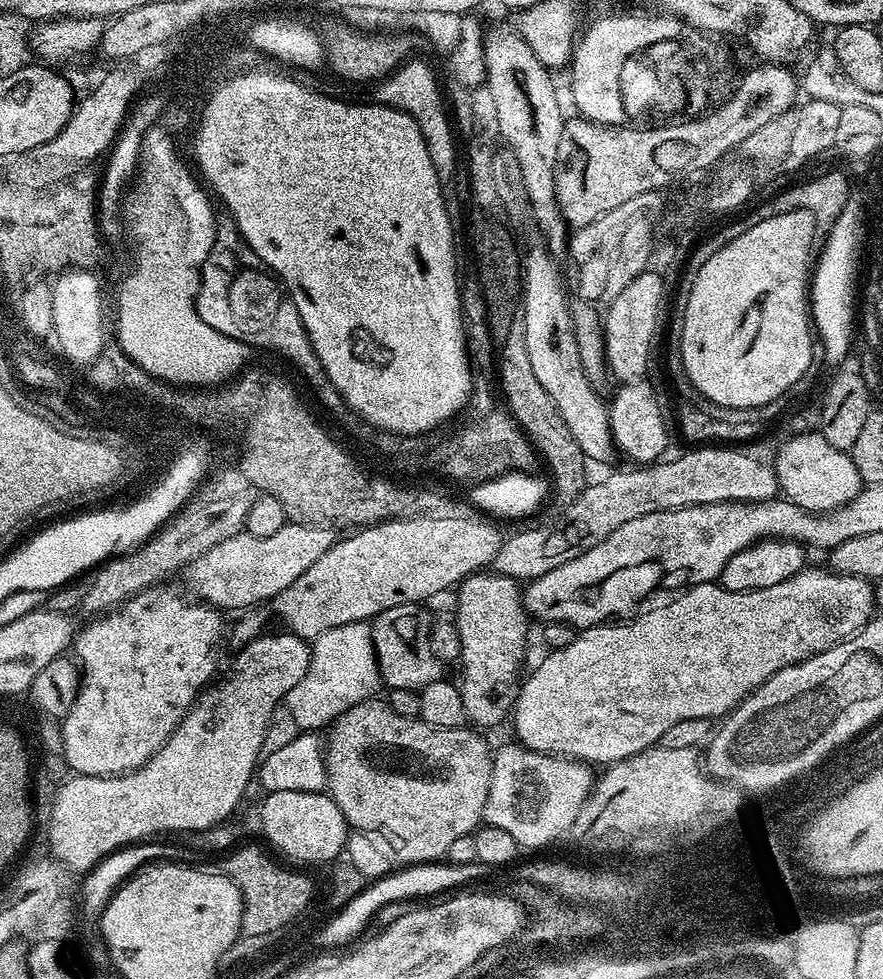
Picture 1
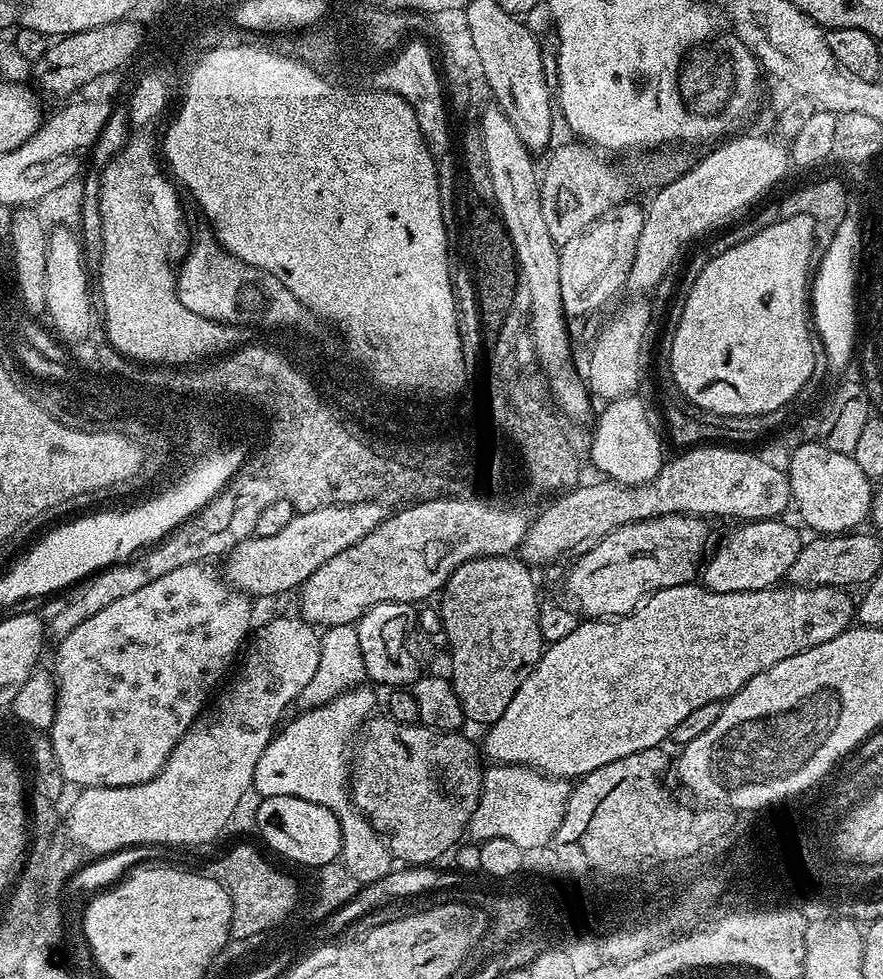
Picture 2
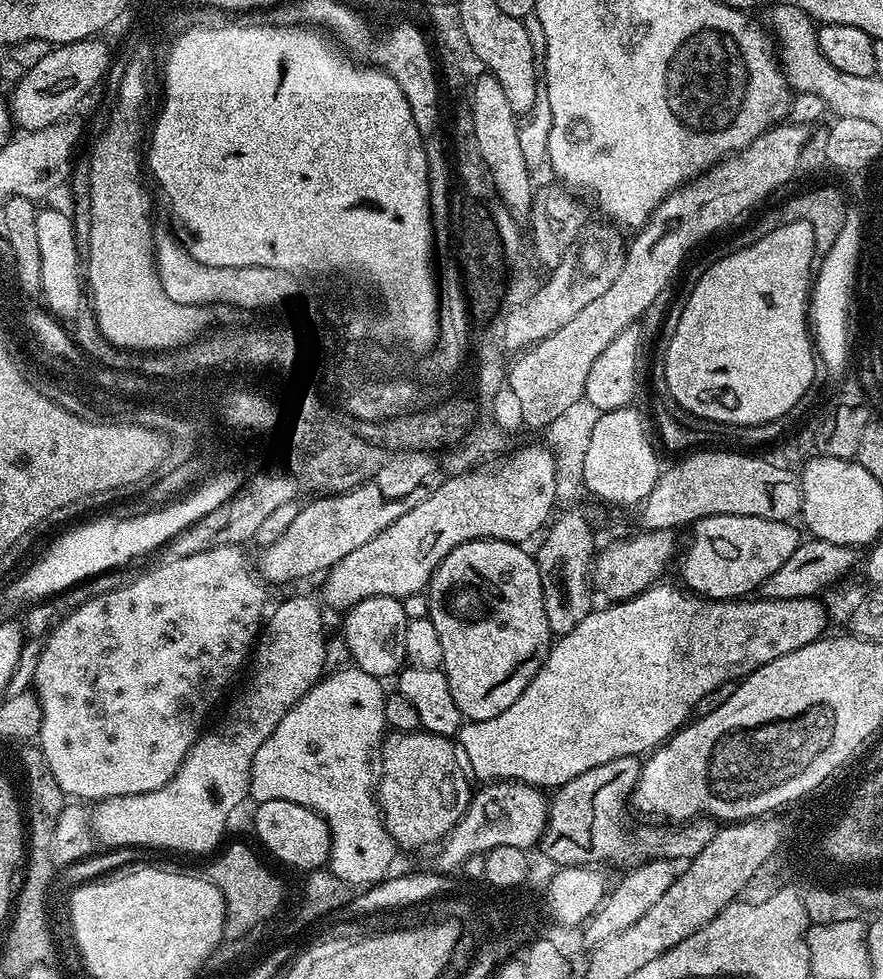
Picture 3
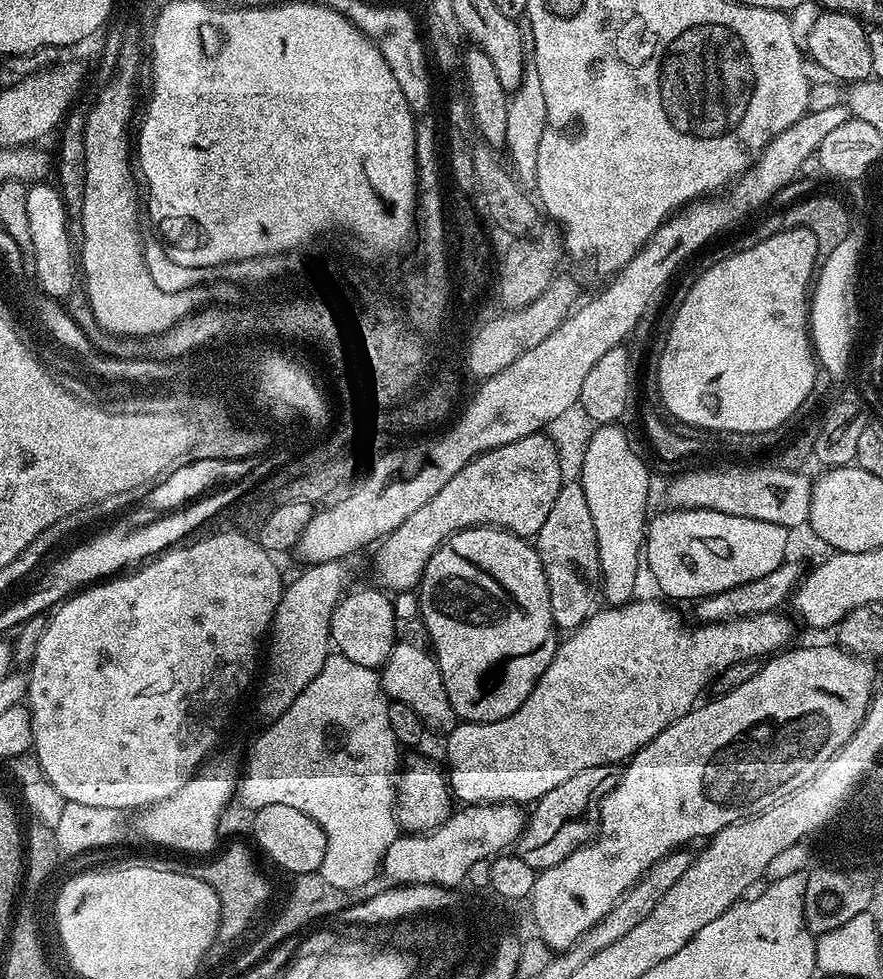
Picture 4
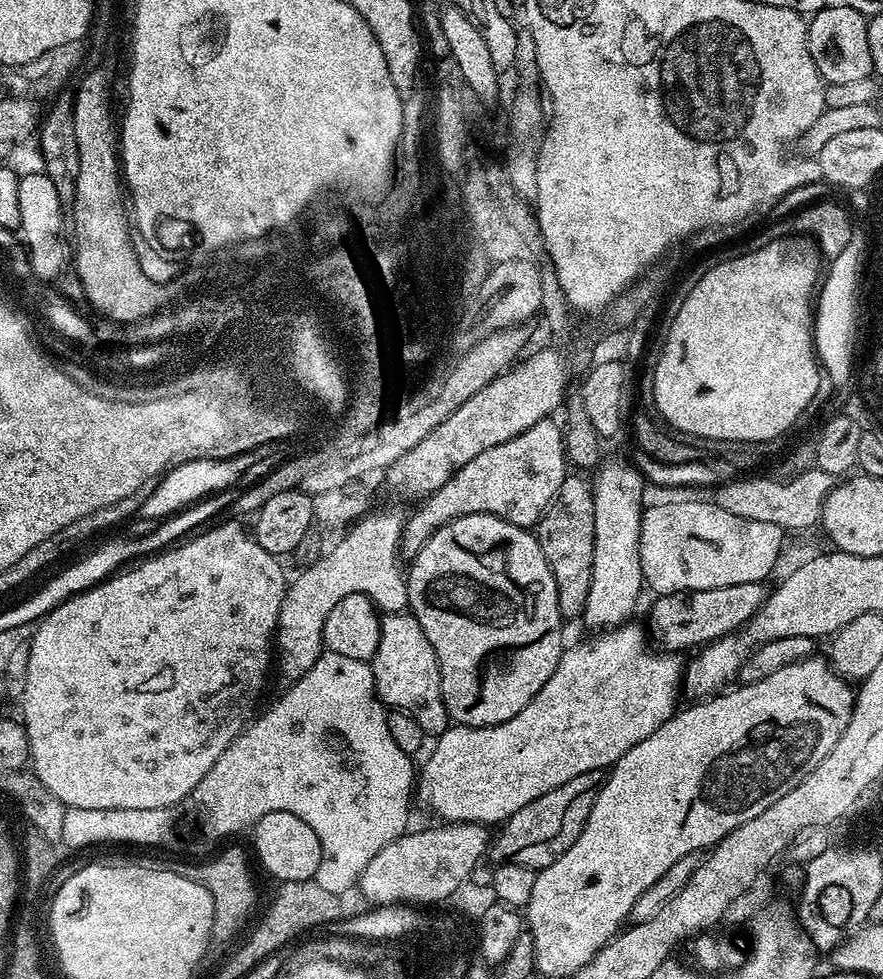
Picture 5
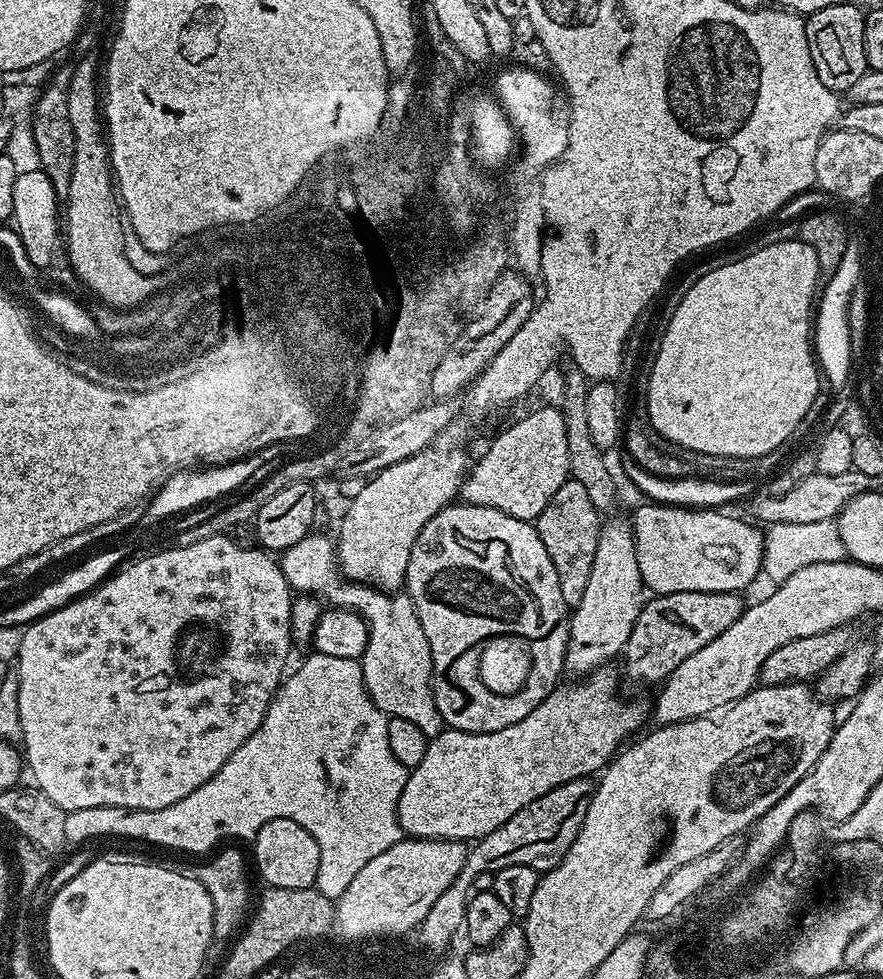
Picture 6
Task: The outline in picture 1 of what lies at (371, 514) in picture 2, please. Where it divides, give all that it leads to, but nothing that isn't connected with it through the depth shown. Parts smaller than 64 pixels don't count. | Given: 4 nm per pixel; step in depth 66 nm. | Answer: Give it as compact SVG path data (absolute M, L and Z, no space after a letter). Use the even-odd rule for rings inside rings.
M286 522L282 530L278 530L278 534L270 534L270 538L258 538L248 535L247 531L242 531L237 536L226 538L226 542L218 542L210 546L206 554L188 563L182 575L189 588L195 590L193 593L198 595L201 601L221 610L227 610L227 608L248 610L251 609L248 608L251 604L260 604L263 600L265 602L275 600L277 594L286 590L286 586L302 578L302 574L306 574L306 570L310 570L310 566L314 566L314 562L318 562L318 558L322 558L322 554L326 554L326 550L330 550L330 546L336 543L337 533L332 532L335 531L331 527L322 524L294 524L291 522Z

